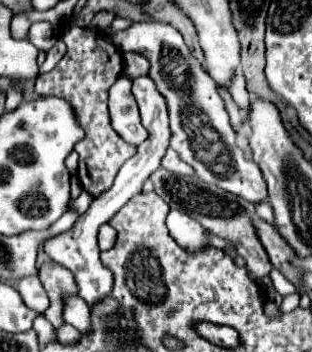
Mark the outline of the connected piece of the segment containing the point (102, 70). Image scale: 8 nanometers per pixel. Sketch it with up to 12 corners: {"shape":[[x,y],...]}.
{"shape":[[66,29],[68,51],[36,93],[72,105],[84,137],[82,189],[98,197],[136,153],[108,115],[122,55],[106,37]]}

